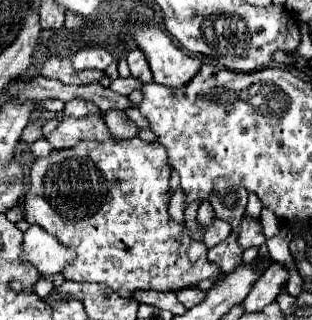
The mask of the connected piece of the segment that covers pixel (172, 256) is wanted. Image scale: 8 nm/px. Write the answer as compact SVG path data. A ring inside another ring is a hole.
M139 138L133 140L115 140L115 142L81 142L77 144L77 148L71 150L61 150L61 152L51 152L47 158L39 158L35 160L31 174L29 174L29 190L25 194L25 220L29 224L37 224L43 230L47 230L49 234L53 234L61 244L65 244L67 248L77 252L77 258L73 262L73 266L65 268L63 276L67 280L75 280L75 282L103 282L107 284L111 290L115 290L119 296L129 296L135 290L161 290L161 292L179 292L183 288L195 286L203 280L211 280L217 282L221 278L221 268L217 264L213 264L211 260L207 260L207 252L209 248L191 238L191 232L187 230L185 224L173 220L167 212L169 208L169 180L171 180L171 166L167 162L167 152L161 144L149 144L143 142Z

